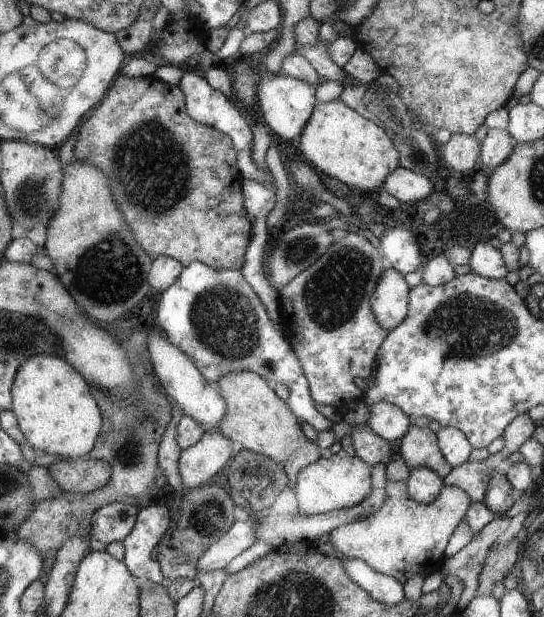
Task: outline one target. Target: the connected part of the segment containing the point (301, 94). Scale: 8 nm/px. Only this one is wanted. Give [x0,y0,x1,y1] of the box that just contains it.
[256,74,318,142]

